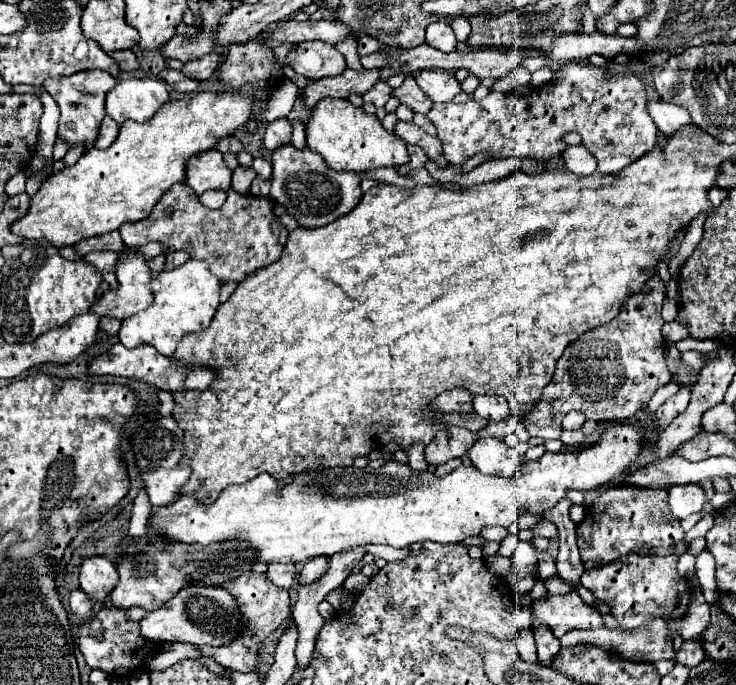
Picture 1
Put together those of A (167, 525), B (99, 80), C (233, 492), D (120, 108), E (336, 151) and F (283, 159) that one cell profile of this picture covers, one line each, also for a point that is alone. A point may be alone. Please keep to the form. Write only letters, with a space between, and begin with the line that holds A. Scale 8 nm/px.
A C
B
D
E
F

